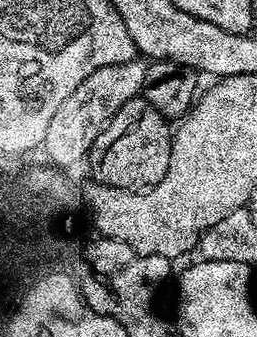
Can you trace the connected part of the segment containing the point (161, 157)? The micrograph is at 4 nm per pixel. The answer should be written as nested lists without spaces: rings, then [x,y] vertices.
[[[139,96],[128,100],[116,116],[96,136],[88,155],[90,170],[93,181],[103,182],[106,186],[111,186],[117,190],[129,190],[131,192],[141,192],[150,189],[160,180],[164,180],[164,172],[168,172],[168,160],[172,152],[172,126],[171,123],[152,104],[148,104],[145,98]]]

